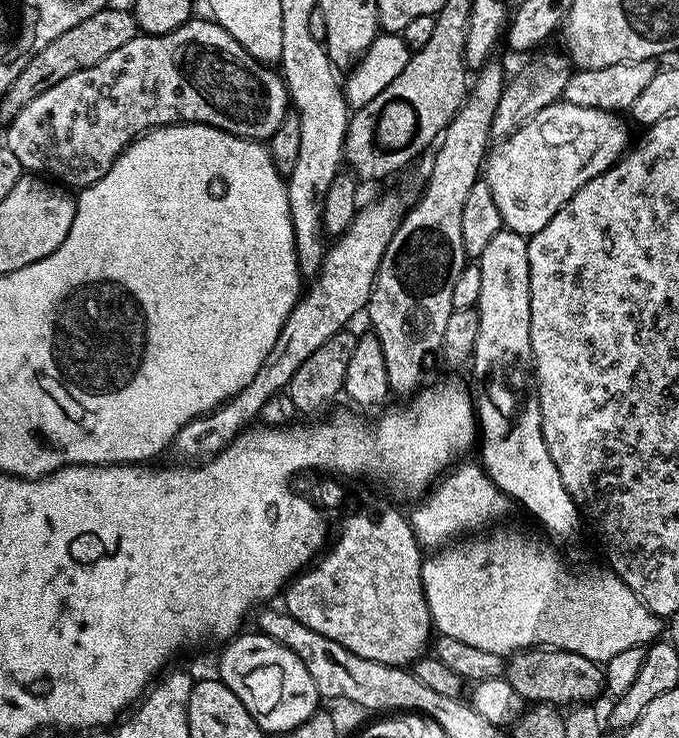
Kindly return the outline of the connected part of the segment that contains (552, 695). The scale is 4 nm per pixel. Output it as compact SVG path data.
M543 647L525 648L522 652L513 652L506 660L506 679L525 702L571 706L581 702L595 701L599 692L605 691L604 669L582 654L567 652L561 648L545 650Z

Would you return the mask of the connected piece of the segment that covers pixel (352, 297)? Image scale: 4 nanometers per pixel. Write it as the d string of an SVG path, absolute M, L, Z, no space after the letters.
M388 192L377 200L372 200L368 205L361 207L356 217L343 234L335 237L336 244L327 249L320 271L316 273L312 284L307 285L306 291L297 300L296 305L290 310L282 330L278 334L278 342L270 354L266 354L266 362L254 374L250 386L246 386L221 404L219 408L208 412L205 416L190 421L178 433L174 441L176 452L188 462L200 462L211 458L217 452L224 451L224 447L233 440L237 434L244 431L257 419L256 415L272 400L275 392L283 393L288 387L290 378L326 342L326 338L334 338L334 334L345 331L348 324L356 315L363 313L368 306L368 299L372 289L376 286L378 266L382 262L382 254L386 254L386 246L390 246L390 238L394 238L394 230L404 221L404 216L409 208L416 203L417 193Z

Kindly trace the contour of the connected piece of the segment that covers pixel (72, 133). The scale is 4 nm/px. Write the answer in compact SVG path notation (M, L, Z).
M193 18L182 26L178 26L178 30L170 30L170 34L162 34L161 36L137 34L132 41L126 42L114 53L106 54L106 58L102 58L102 62L94 62L94 66L86 66L86 70L78 70L78 74L70 74L70 78L62 78L62 82L58 82L54 86L50 86L50 90L38 94L38 98L34 98L34 102L22 106L19 114L13 120L7 121L8 133L5 134L3 143L14 154L14 158L18 158L21 169L32 174L43 174L64 186L77 184L77 189L83 190L89 184L101 180L110 170L110 166L114 166L116 159L128 149L128 145L151 129L162 128L166 124L209 124L218 130L241 136L247 140L264 142L274 134L274 130L278 130L282 118L289 111L288 87L284 85L283 75L275 67L261 64L259 60L246 54L246 50L242 50L242 46L238 46L236 39L215 20Z

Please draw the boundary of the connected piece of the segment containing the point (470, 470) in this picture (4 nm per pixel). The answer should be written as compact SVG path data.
M476 462L464 463L457 463L451 470L445 471L427 495L419 502L413 503L416 505L413 506L412 512L407 513L408 523L412 525L421 549L439 550L465 534L487 529L491 520L496 520L508 512L508 497L489 478L483 467Z

